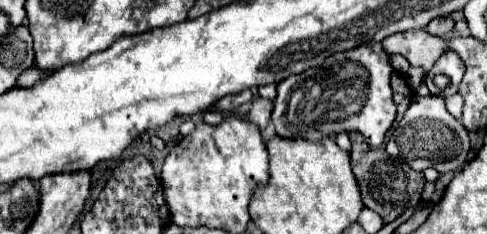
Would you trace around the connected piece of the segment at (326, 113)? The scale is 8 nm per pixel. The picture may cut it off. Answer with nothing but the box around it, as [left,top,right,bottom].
[273,42,397,148]

